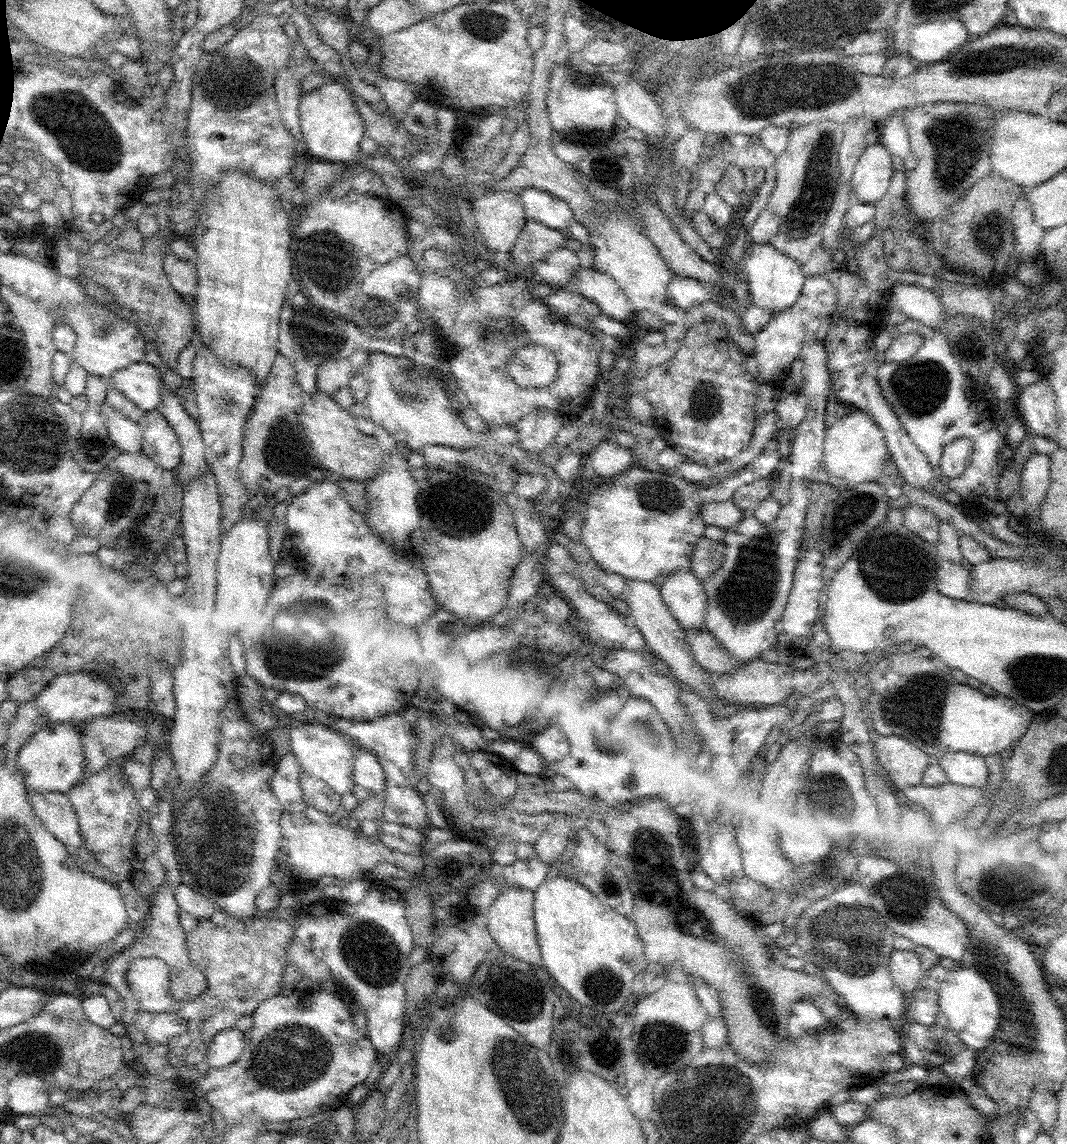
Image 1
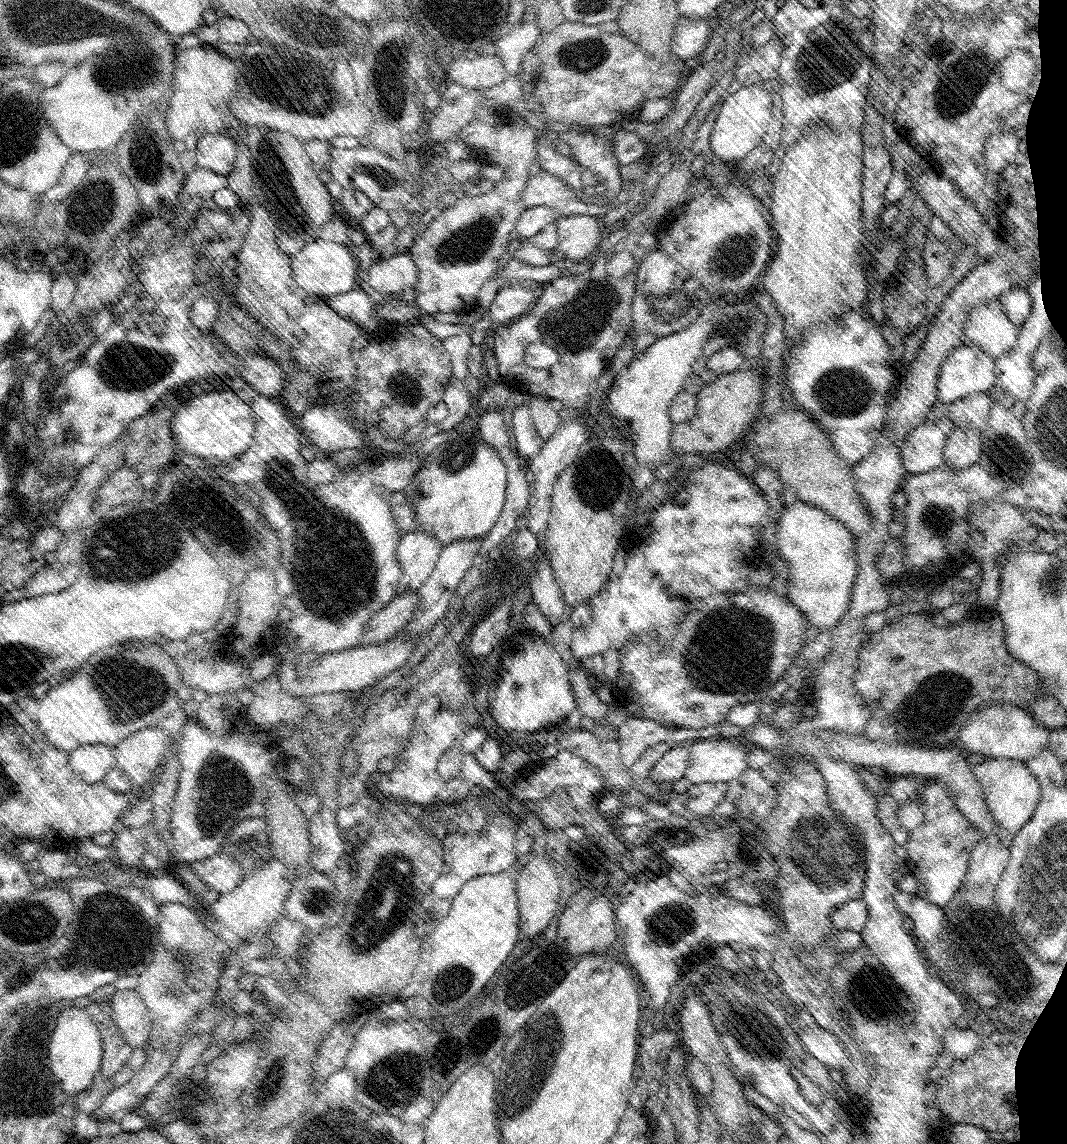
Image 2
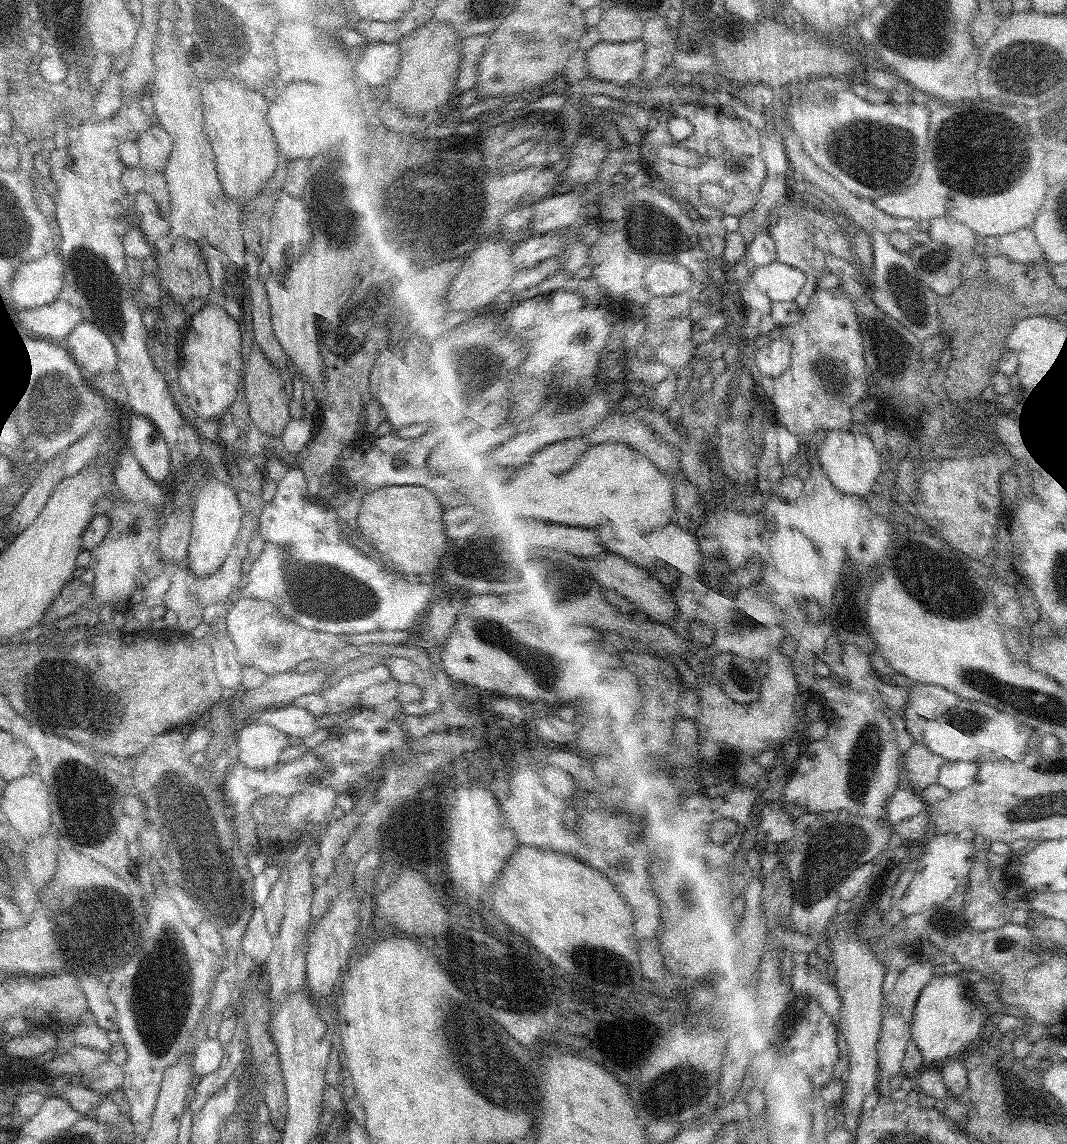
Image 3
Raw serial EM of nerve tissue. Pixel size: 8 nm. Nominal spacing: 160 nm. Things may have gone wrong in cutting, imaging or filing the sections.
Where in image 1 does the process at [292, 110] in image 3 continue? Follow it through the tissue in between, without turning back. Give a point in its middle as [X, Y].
[330, 128]

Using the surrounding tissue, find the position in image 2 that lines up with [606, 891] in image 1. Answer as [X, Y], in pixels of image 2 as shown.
[441, 903]

